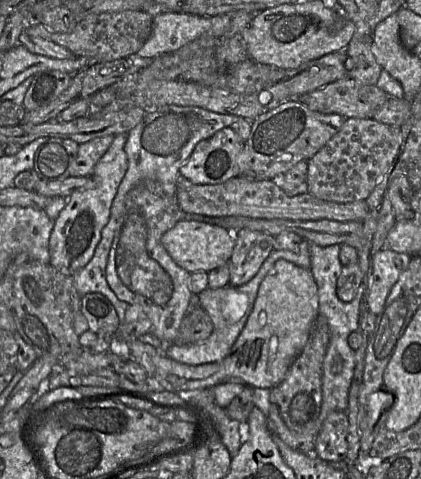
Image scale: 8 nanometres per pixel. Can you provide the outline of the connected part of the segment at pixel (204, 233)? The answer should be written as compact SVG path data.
M179 220L161 237L161 243L177 265L189 273L209 272L228 263L235 243L232 231L216 224L198 220Z

